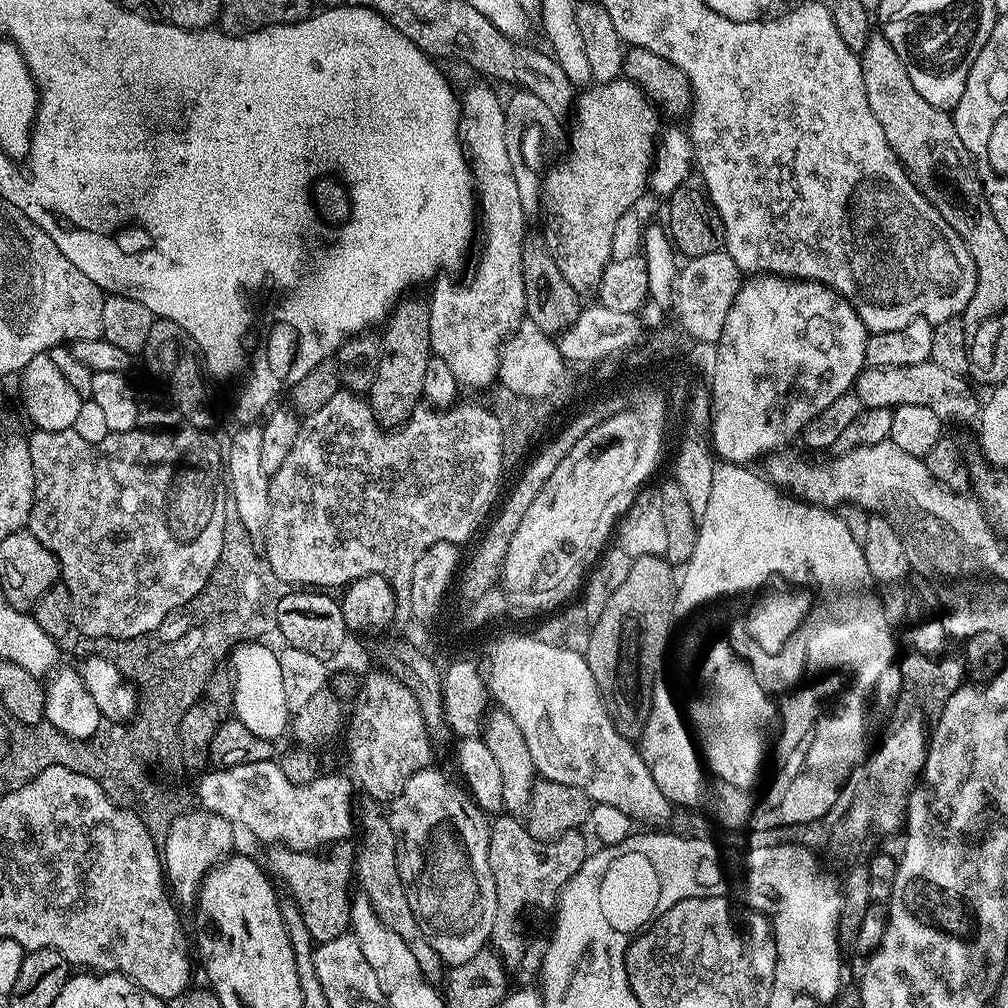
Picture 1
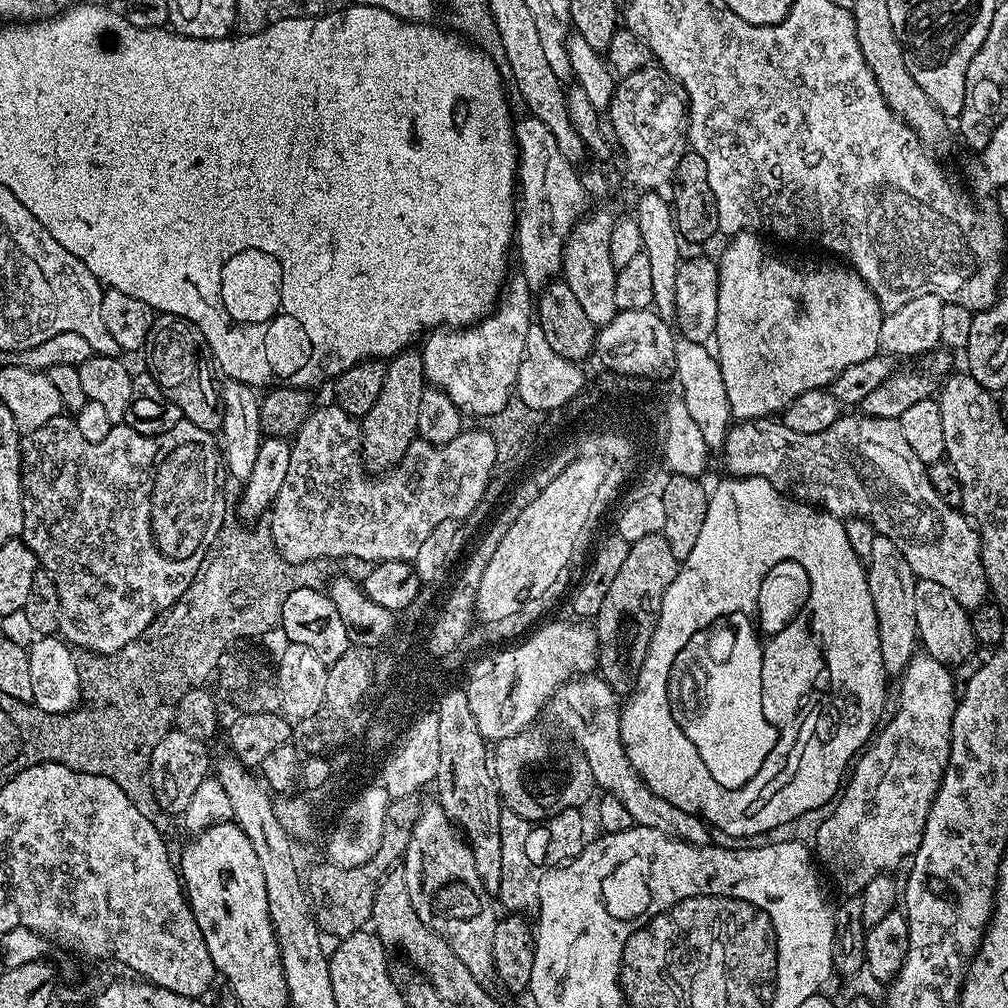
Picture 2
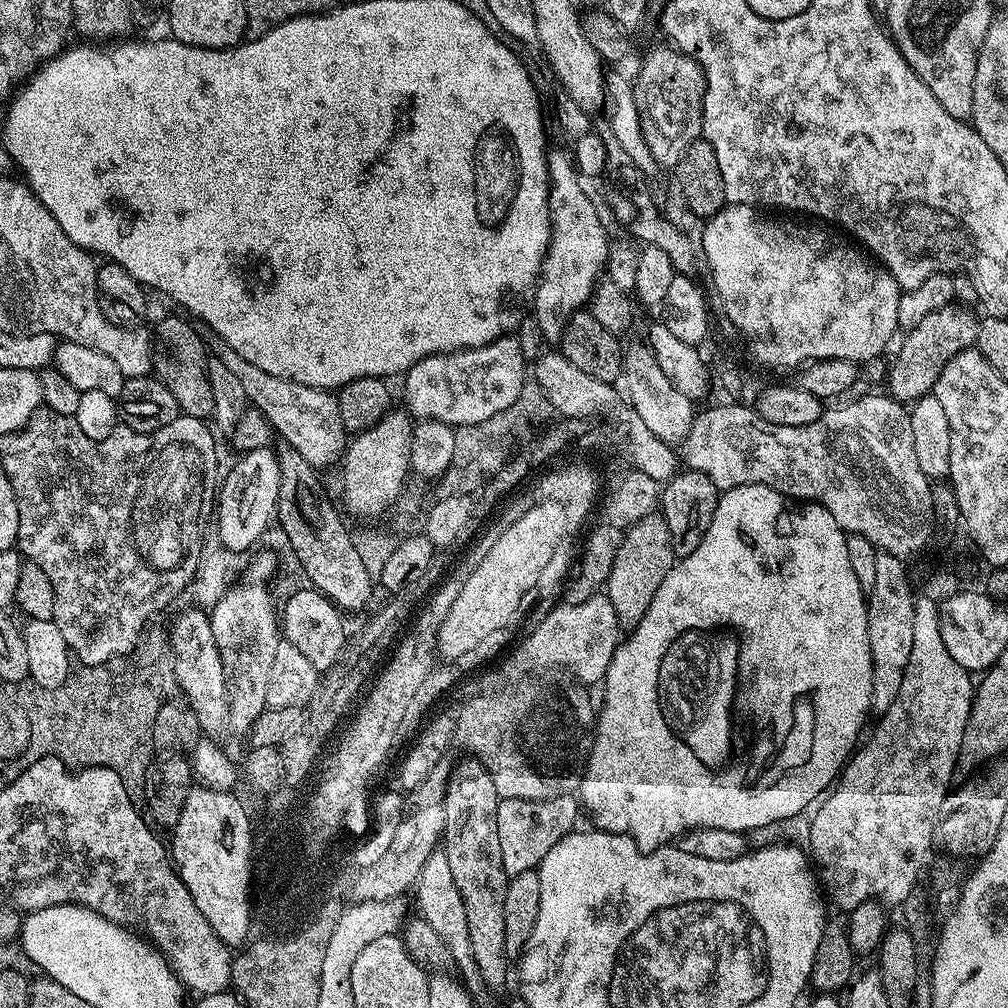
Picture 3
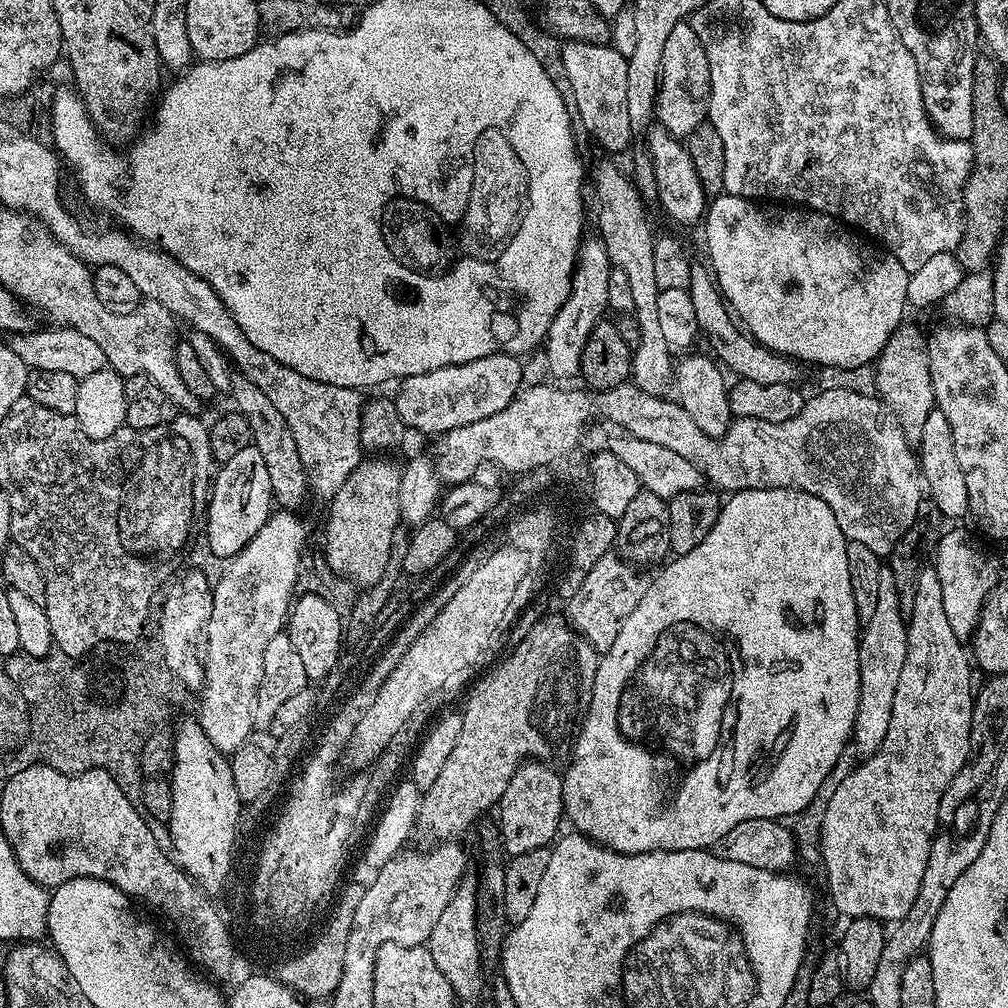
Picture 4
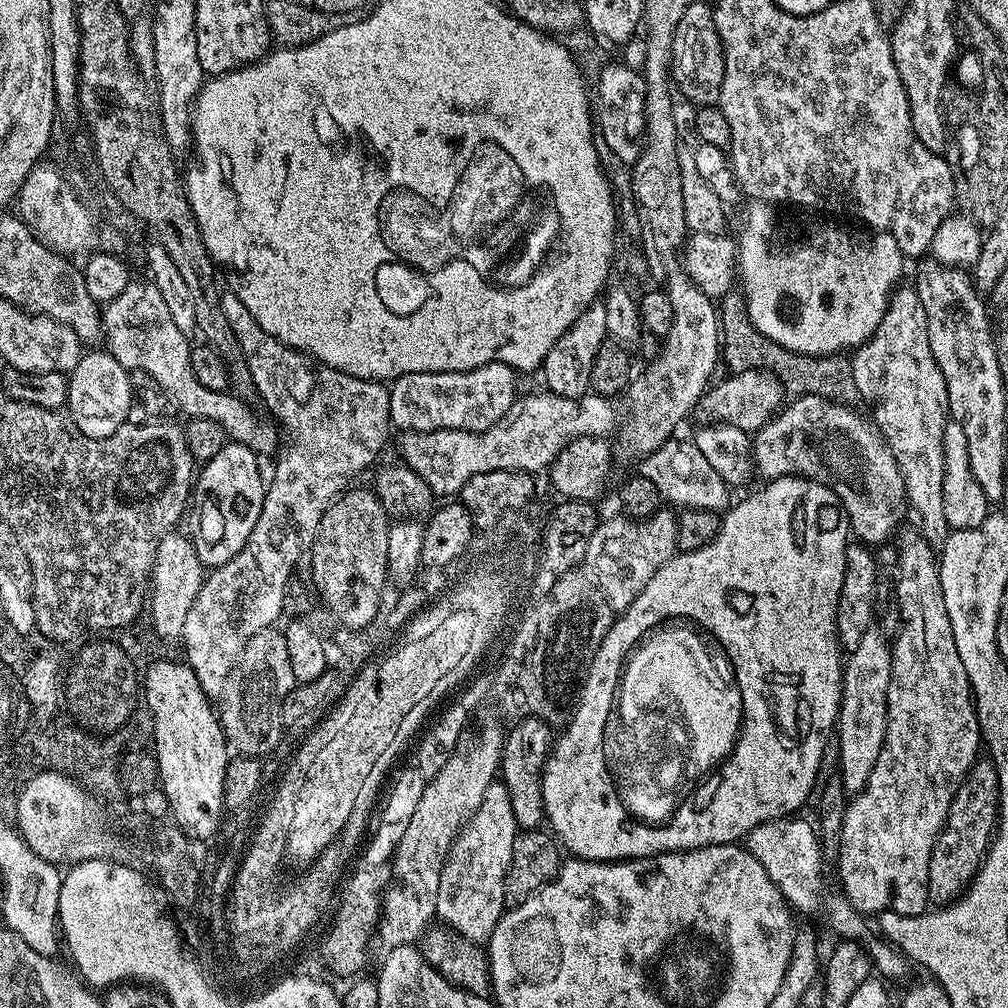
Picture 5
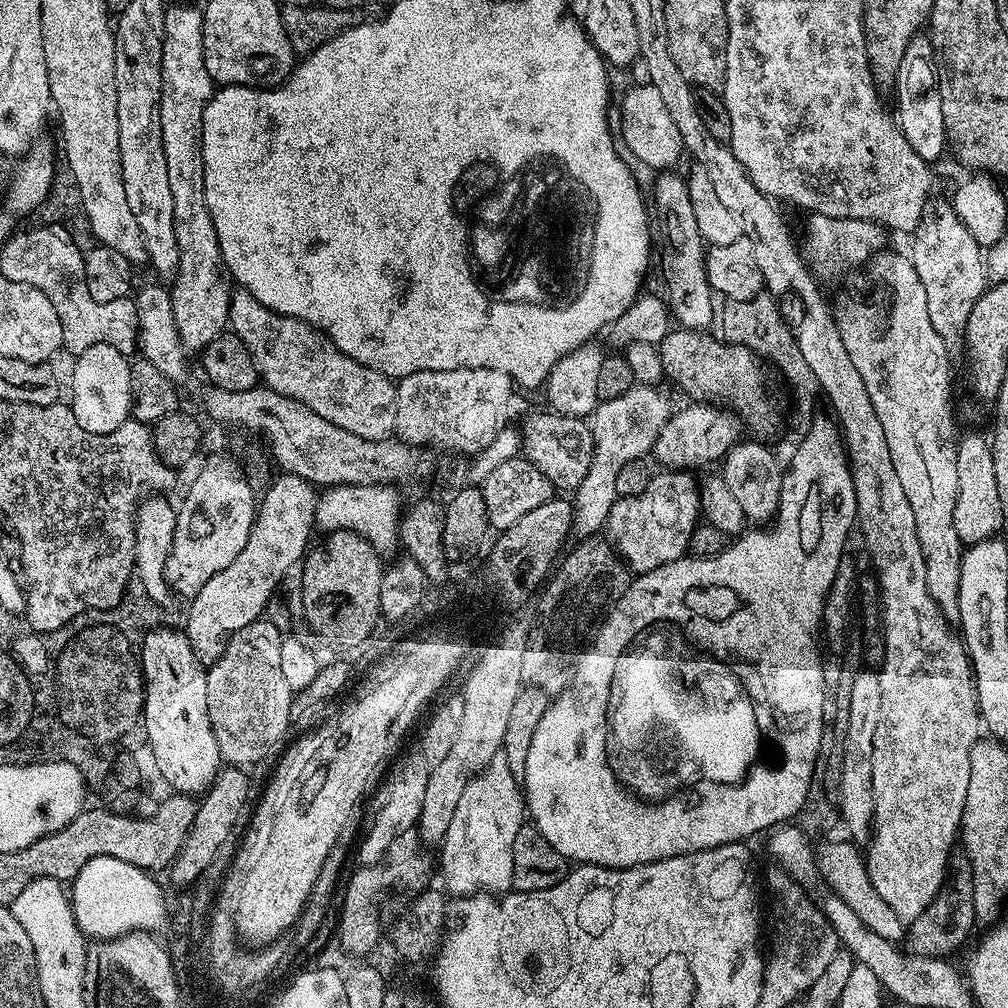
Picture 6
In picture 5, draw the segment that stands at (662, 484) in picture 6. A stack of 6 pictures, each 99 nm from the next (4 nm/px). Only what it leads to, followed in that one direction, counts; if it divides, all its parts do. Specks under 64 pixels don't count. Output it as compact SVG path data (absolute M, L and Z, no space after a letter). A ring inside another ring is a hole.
M658 510L644 520L628 519L620 515L613 520L601 519L597 523L586 546L583 563L592 567L595 587L613 613L622 614L630 608L640 598L650 578L654 578L658 570L677 555L677 513L664 511Z

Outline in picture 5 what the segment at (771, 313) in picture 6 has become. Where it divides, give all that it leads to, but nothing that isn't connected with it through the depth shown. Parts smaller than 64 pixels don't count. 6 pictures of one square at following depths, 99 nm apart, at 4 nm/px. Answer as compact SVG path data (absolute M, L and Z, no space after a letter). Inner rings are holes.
M728 293L718 304L721 329L721 359L727 371L738 374L744 370L764 369L774 373L783 382L785 393L792 398L798 396L829 395L833 382L849 387L852 380L852 363L849 357L819 357L800 355L785 348L778 348L753 326L739 293Z

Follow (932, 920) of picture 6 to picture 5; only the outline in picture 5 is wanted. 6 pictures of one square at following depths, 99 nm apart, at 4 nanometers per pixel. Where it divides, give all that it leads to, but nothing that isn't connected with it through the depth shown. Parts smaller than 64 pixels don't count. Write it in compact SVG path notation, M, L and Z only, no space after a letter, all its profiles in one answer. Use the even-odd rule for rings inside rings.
M988 758L977 759L967 778L958 786L954 802L950 802L944 829L938 834L934 850L930 854L928 899L933 905L952 903L972 883L973 876L980 869L980 863L988 852L988 845L994 839L999 811L1000 779L996 765Z

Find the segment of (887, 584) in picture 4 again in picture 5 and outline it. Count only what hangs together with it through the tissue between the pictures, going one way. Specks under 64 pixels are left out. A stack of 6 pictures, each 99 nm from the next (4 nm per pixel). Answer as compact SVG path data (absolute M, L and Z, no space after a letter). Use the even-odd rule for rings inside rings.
M879 630L867 632L858 642L854 651L847 653L842 664L840 682L840 716L834 722L835 739L840 739L840 765L838 771L848 794L861 792L870 778L870 770L874 770L874 762L878 762L878 754L882 754L882 746L886 738L886 722L888 721L888 691L890 690L890 670L892 669L892 644Z

